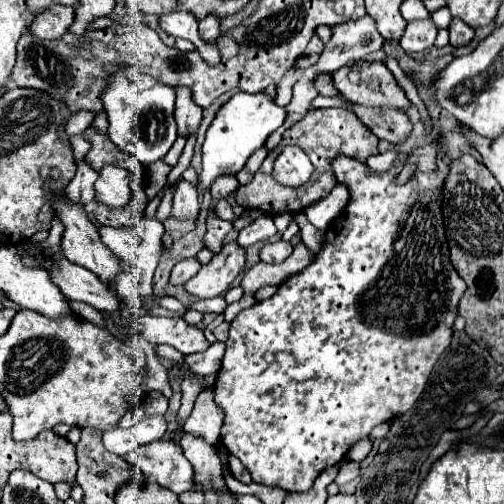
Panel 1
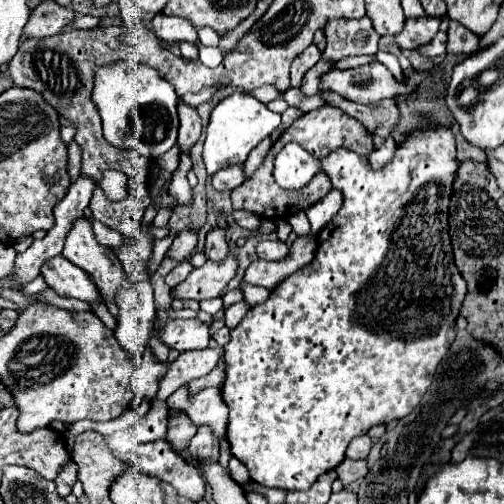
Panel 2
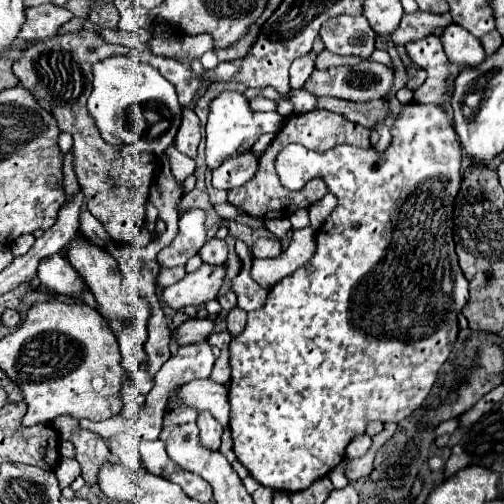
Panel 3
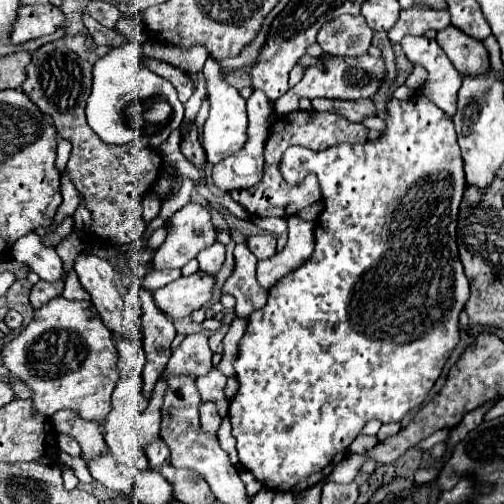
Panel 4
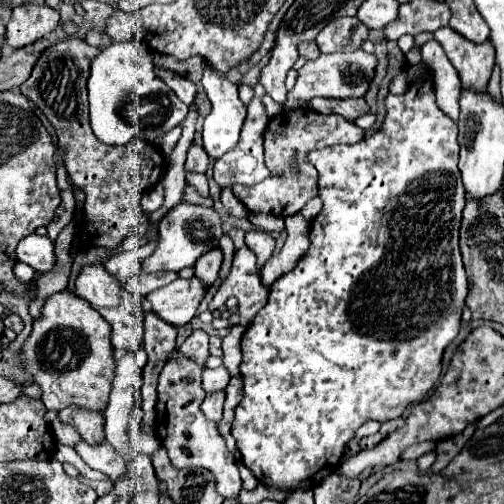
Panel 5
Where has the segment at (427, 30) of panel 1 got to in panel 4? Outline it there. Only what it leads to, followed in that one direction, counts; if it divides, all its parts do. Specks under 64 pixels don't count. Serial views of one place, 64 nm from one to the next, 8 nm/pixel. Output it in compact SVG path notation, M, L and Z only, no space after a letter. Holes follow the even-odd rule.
M412 4L400 12L398 22L388 30L388 38L390 42L398 42L406 34L422 36L426 30L442 30L446 26L450 26L448 10L434 10L424 4Z

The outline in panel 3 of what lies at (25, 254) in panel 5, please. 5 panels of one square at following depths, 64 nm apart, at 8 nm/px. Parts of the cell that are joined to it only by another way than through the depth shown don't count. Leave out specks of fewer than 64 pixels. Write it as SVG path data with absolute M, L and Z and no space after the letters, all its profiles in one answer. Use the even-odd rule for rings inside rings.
M24 234L24 236L20 236L18 240L14 240L14 244L12 244L12 254L14 254L14 258L18 258L18 256L24 256L32 246L34 246L34 236L32 234ZM60 254L48 256L48 260L40 260L36 272L40 282L54 288L58 294L78 294L86 288L70 262Z

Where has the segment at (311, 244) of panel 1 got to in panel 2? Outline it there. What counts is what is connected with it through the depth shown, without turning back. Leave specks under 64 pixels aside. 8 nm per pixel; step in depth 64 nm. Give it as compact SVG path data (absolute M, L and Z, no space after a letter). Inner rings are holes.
M296 212L296 214L292 214L292 216L288 218L288 222L290 222L290 226L292 226L292 230L294 230L296 234L300 234L300 236L304 236L304 232L310 234L310 222L308 222L308 218L306 218L306 212Z

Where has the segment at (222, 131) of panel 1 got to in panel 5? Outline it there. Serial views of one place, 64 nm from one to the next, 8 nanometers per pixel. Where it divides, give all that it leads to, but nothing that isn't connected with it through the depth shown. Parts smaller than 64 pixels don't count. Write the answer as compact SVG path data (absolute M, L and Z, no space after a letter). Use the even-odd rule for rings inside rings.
M204 68L202 86L204 86L206 96L212 102L212 112L204 120L204 132L202 132L204 134L204 150L208 152L210 158L216 160L238 144L240 128L242 128L244 116L246 116L246 106L238 98L238 86L232 84L230 80L226 80L220 72L214 72L212 68Z

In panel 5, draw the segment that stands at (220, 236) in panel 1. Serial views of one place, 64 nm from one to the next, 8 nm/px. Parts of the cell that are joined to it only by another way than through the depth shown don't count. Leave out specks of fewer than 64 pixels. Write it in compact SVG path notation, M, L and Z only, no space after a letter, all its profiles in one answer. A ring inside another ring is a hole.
M216 248L216 252L208 252L208 254L200 256L200 260L196 262L196 278L200 278L204 288L210 288L216 282L220 266L222 266L220 248Z

